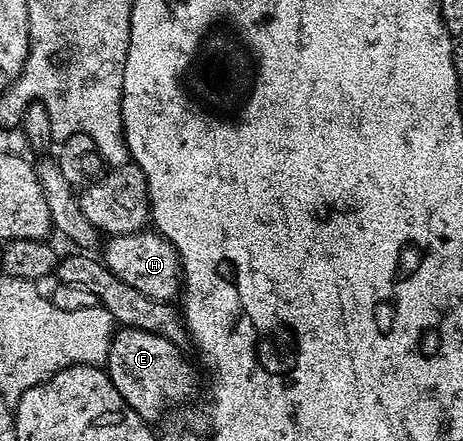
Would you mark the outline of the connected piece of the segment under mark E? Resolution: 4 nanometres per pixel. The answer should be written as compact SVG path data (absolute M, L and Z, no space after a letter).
M120 327L112 335L105 365L107 377L113 382L117 394L121 394L143 420L158 421L168 406L186 405L190 401L187 399L194 394L195 372L179 352L182 352L180 345L145 330Z

